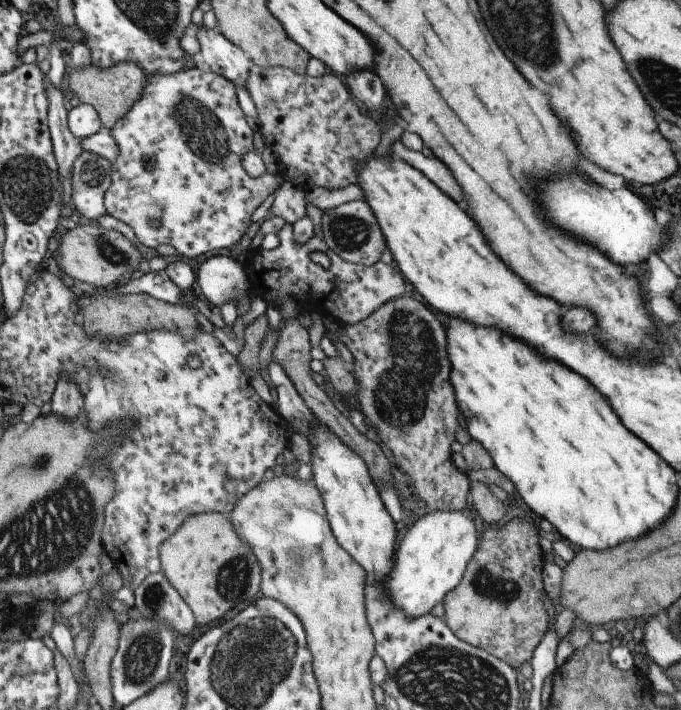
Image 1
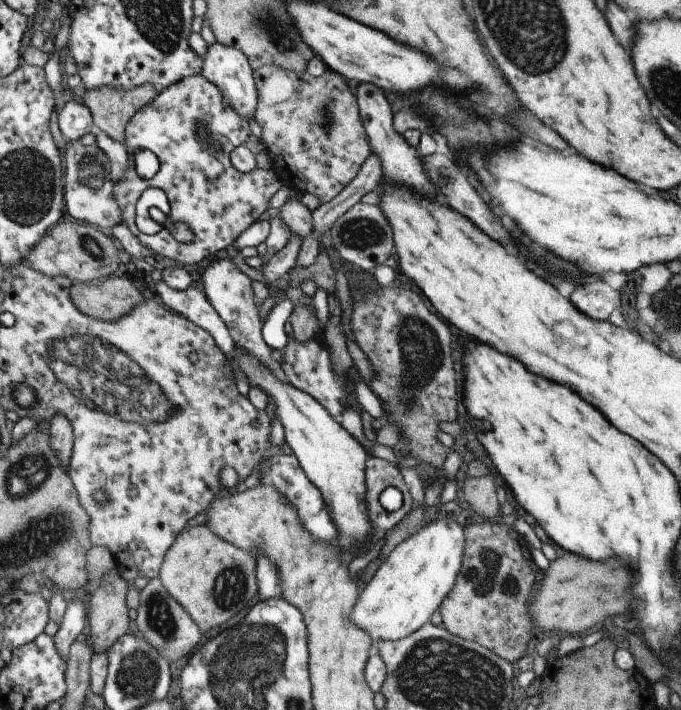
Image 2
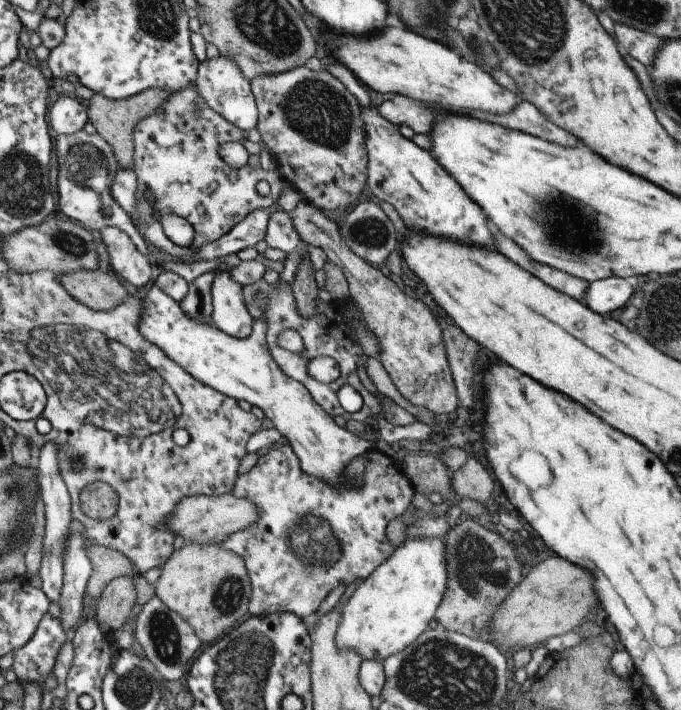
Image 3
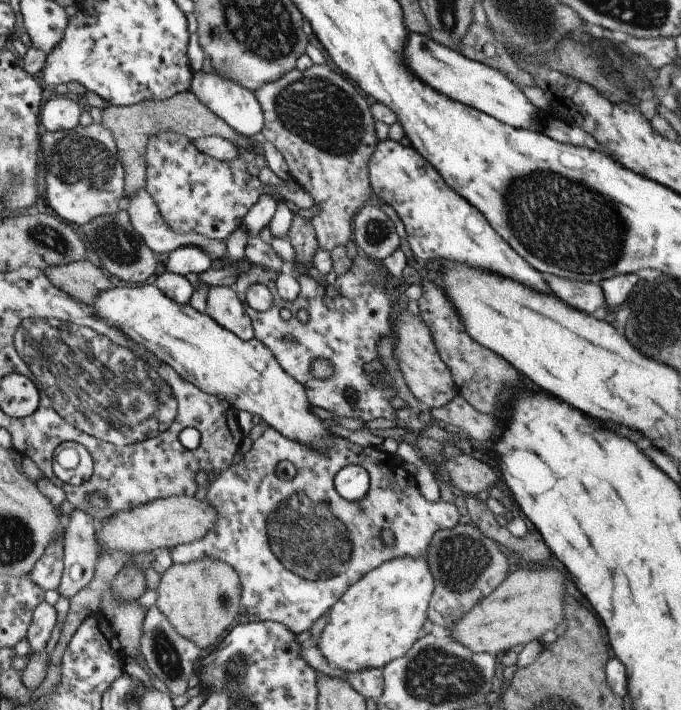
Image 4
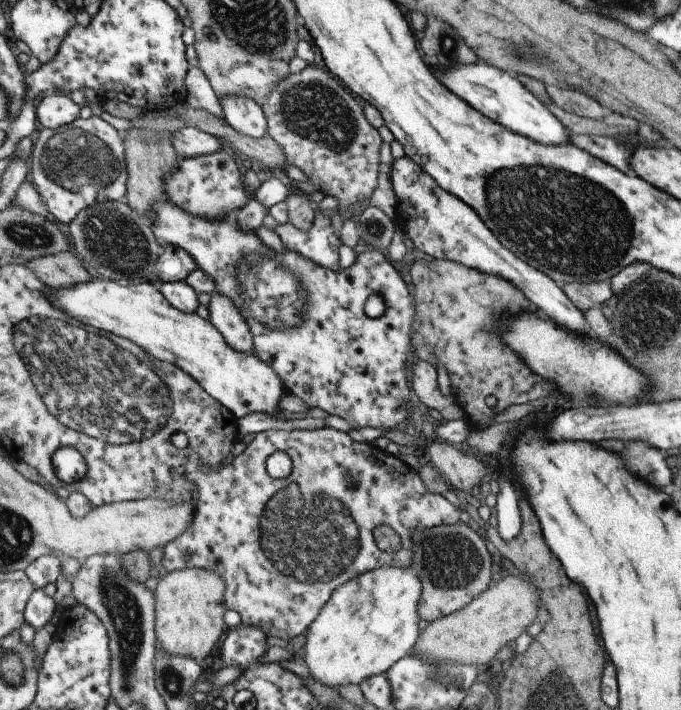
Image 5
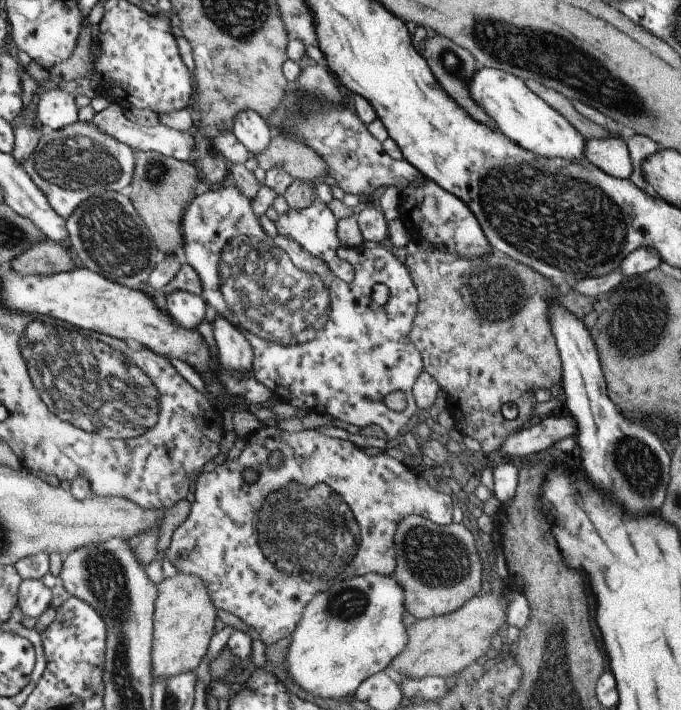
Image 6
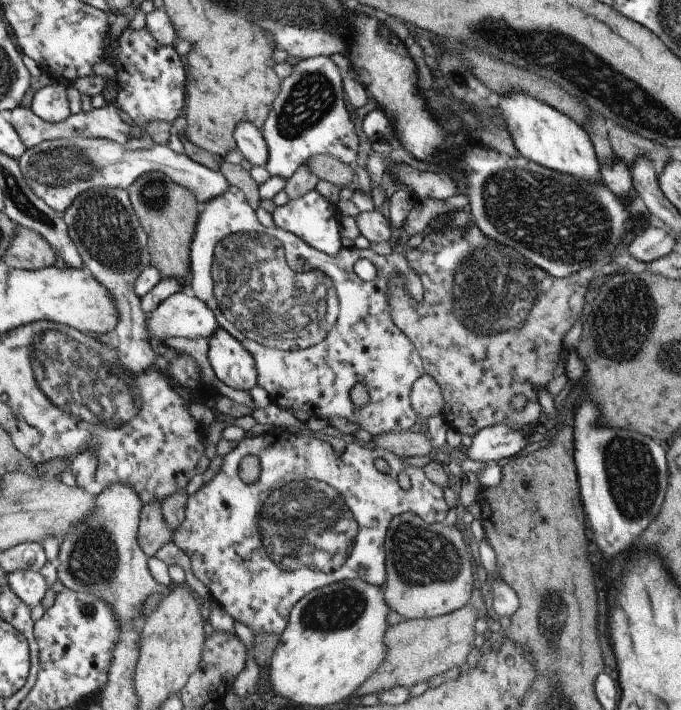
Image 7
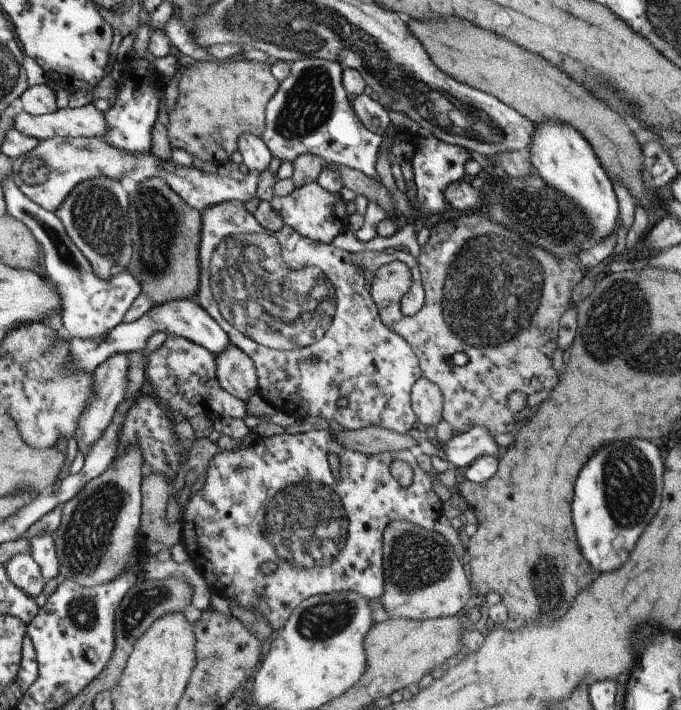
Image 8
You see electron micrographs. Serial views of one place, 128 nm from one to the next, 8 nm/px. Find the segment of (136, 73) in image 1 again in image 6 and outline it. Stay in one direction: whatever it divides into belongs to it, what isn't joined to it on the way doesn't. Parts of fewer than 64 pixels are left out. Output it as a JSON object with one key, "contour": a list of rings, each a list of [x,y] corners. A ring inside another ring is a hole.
{"contour":[[[273,134],[266,150],[255,157],[265,172],[270,168],[282,168],[291,178],[310,182],[328,176],[326,162],[312,148],[279,134]],[[155,151],[135,152],[135,158],[136,168],[130,184],[130,188],[132,188],[129,196],[130,201],[148,228],[157,250],[164,256],[174,255],[178,246],[183,246],[182,234],[184,234],[184,232],[182,232],[182,218],[184,218],[184,212],[186,212],[188,204],[190,204],[196,196],[196,190],[198,190],[198,185],[200,184],[198,172],[188,161],[180,161],[172,157],[166,157]]]}

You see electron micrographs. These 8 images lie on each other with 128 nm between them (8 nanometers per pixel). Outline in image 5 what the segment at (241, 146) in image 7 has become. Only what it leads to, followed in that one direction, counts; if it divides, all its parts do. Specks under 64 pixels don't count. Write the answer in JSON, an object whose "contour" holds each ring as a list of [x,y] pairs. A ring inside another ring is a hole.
{"contour":[[[224,96],[220,104],[224,120],[236,132],[250,138],[264,138],[267,135],[267,120],[263,106],[246,96]]]}

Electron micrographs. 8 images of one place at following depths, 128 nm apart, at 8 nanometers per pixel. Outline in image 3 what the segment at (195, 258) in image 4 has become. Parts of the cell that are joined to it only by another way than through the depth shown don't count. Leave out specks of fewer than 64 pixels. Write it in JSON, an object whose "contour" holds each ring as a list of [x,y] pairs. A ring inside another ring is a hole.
{"contour":[[[266,209],[251,212],[242,222],[231,228],[228,234],[215,242],[204,244],[189,258],[209,261],[254,247],[265,240],[269,216]]]}

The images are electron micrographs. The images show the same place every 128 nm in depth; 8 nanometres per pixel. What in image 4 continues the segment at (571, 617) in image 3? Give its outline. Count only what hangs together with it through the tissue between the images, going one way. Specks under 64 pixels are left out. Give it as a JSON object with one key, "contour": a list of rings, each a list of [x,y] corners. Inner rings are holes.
{"contour":[[[525,566],[509,576],[489,596],[482,598],[474,608],[470,608],[470,612],[462,616],[461,620],[456,622],[456,626],[450,628],[450,638],[458,644],[462,644],[462,648],[466,646],[466,650],[476,654],[482,652],[497,656],[499,653],[505,654],[510,650],[518,650],[532,640],[542,640],[542,636],[548,630],[554,631],[558,624],[560,625],[564,619],[564,594],[566,588],[566,576],[562,570],[546,566],[546,568],[536,568]]]}

